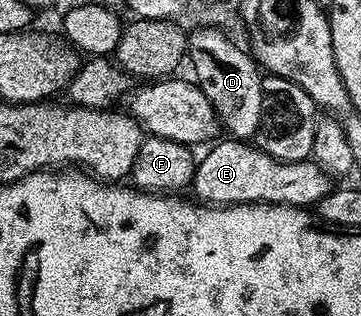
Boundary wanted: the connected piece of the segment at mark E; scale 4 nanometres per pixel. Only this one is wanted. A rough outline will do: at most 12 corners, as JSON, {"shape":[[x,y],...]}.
{"shape":[[230,137],[196,162],[204,205],[307,209],[333,189],[311,159],[282,163]]}

